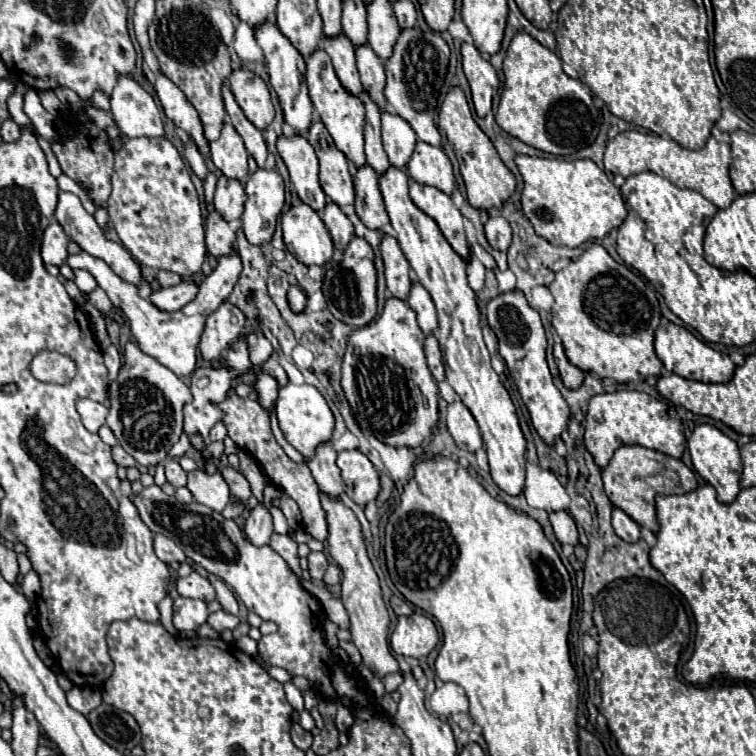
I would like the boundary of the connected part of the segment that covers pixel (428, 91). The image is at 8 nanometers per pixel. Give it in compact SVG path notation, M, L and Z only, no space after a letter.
M412 27L412 29L400 31L392 57L384 61L384 67L386 67L384 97L390 109L412 125L420 141L430 145L442 143L440 131L434 123L434 115L436 115L440 89L448 73L448 59L450 59L450 49L448 49L448 43L440 37L440 33L432 33L432 39L426 39L426 33L420 27Z

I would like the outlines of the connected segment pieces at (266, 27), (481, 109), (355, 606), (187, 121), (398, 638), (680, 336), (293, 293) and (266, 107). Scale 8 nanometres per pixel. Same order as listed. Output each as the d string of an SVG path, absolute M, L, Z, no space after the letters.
M266 19L260 25L256 25L254 29L256 41L260 45L260 49L264 51L264 61L270 73L270 83L280 99L282 111L284 111L284 119L288 125L294 127L296 133L304 135L314 119L314 105L308 97L308 85L304 81L304 73L306 73L306 65L304 65L304 57L302 53L288 41L288 37L278 29L274 19Z
M462 43L462 65L464 65L464 75L472 89L476 115L486 117L492 111L492 97L500 87L498 73L488 63L488 59L484 59L480 51L470 43Z
M322 495L322 507L324 507L326 517L328 517L330 555L334 557L336 565L342 569L342 593L340 593L340 597L342 597L346 611L350 613L352 643L358 647L358 651L362 655L362 663L366 667L370 667L370 671L380 681L384 681L386 675L398 673L400 667L398 667L398 661L394 659L394 655L390 653L390 645L388 645L390 617L388 617L386 605L382 601L378 575L376 575L376 571L374 571L374 567L372 567L372 563L366 555L360 523L354 517L354 513L348 507L344 507L342 501L332 501L332 499Z
M162 73L158 75L154 89L162 103L166 117L172 119L176 127L180 127L188 133L188 137L194 141L194 145L198 147L200 153L208 153L210 147L208 147L208 139L204 137L202 121L200 121L196 109L192 107L192 103L184 97L184 93Z
M412 613L410 617L398 617L398 623L390 635L390 645L396 655L424 657L438 643L438 631L430 617Z
M668 323L656 329L656 355L658 359L664 363L664 367L670 373L676 373L684 379L694 379L694 381L702 381L702 383L728 383L736 371L736 365L732 363L732 359L712 347L708 347L704 341L700 341L698 337L694 337L688 329Z
M290 285L288 287L288 295L286 295L286 299L288 299L288 305L290 305L290 309L294 311L294 313L302 313L304 309L306 309L306 293L298 287L298 285Z
M236 69L230 75L230 89L244 115L258 127L264 129L274 119L274 105L270 91L260 75L248 69Z

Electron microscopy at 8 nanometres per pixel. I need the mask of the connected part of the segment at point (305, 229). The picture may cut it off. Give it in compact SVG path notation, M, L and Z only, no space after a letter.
M306 203L292 207L280 219L286 249L304 265L324 265L332 259L332 237L320 215Z

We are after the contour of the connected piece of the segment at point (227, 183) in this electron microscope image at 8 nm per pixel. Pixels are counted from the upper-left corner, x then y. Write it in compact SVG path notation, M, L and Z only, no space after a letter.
M220 175L218 185L216 185L216 193L214 193L216 211L220 211L220 215L226 221L232 221L232 219L238 219L242 215L244 203L246 203L244 181L226 179L224 175Z

